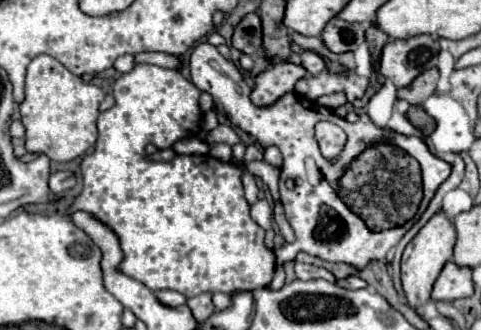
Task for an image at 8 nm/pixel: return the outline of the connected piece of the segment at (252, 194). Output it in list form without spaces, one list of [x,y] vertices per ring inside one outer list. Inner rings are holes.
[[[247,171],[243,173],[243,185],[245,185],[245,199],[247,199],[249,205],[253,205],[253,203],[257,201],[257,193],[259,193],[259,189],[257,189],[257,185],[255,185],[253,175],[249,175]]]

